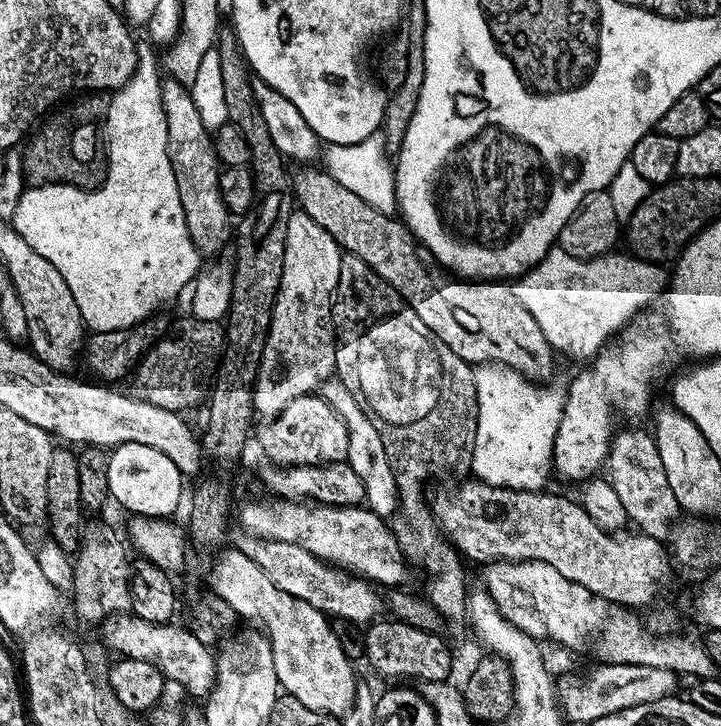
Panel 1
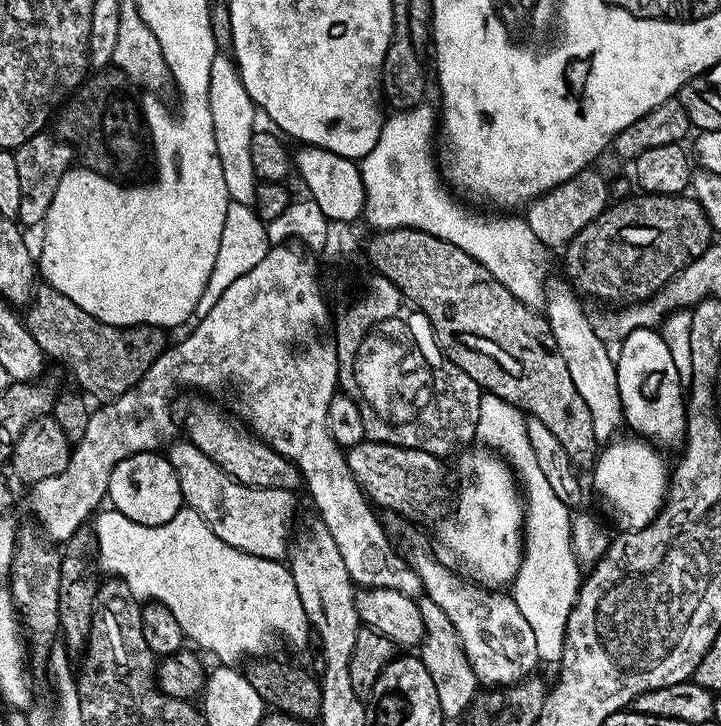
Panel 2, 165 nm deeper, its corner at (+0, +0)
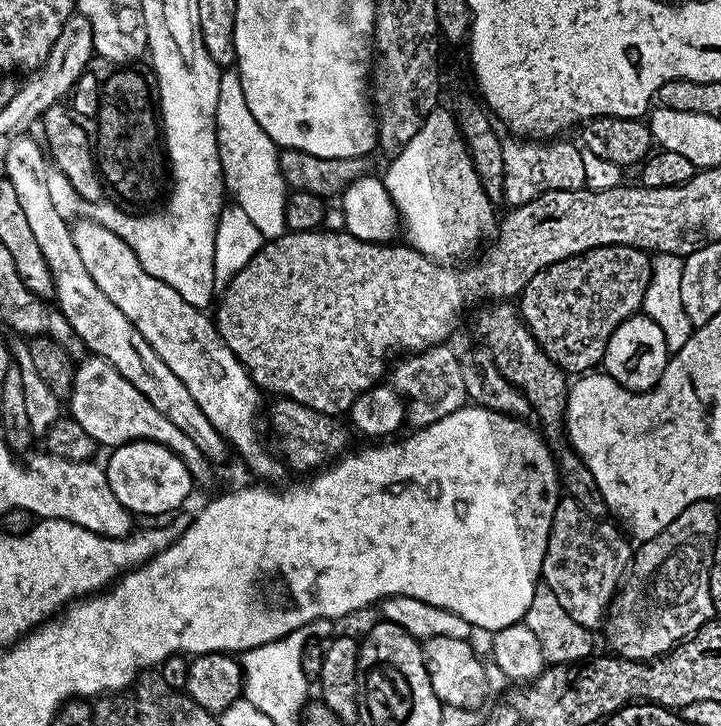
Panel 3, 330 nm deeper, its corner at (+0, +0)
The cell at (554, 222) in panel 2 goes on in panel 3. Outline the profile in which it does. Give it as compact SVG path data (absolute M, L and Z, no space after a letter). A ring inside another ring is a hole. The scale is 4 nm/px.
M564 138L555 142L503 141L502 162L504 163L504 200L509 205L525 204L538 198L543 192L570 190L585 187L586 171L582 162L581 149L567 144ZM513 140L513 141L512 141ZM520 143L520 144L515 144ZM532 143L532 144L524 144ZM557 143L557 144L556 144Z

